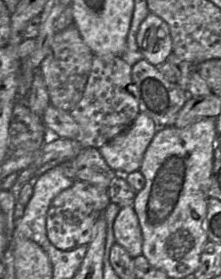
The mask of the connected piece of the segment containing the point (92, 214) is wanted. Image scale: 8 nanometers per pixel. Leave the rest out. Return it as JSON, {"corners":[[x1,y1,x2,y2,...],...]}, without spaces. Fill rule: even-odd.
{"corners":[[74,180,71,187,60,192,51,202,46,216,46,232,49,241,63,251,87,246,92,240,93,227,110,204,107,188]]}

